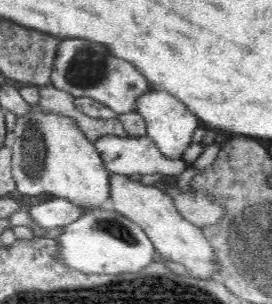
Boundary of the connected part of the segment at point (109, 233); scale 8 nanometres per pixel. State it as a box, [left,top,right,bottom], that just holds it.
[56,209,154,275]

